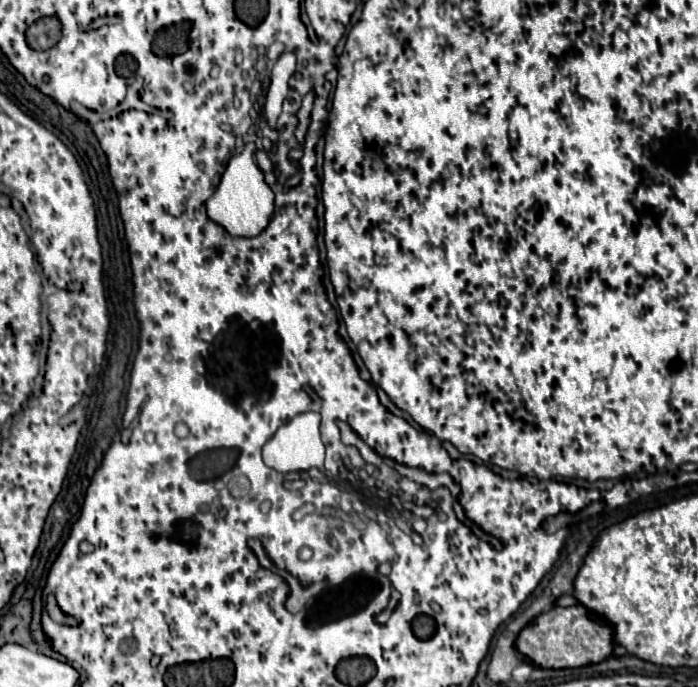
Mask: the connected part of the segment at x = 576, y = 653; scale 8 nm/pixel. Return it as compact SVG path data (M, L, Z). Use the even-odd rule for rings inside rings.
M583 605L573 607L553 607L547 613L535 617L523 631L517 635L515 647L519 653L531 659L533 665L543 669L567 669L599 663L613 653L613 631L601 617L593 611L587 611Z

